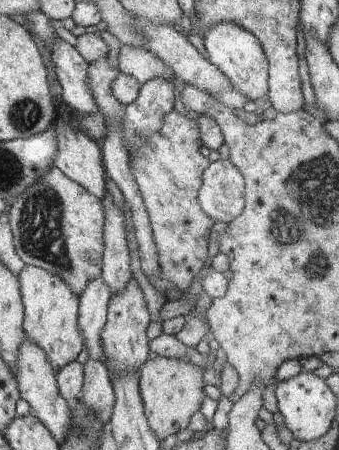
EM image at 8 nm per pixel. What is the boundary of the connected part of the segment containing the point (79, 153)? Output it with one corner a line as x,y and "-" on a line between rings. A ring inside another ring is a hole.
58,121
56,130
58,147
53,166
95,197
103,199
107,181
99,143
73,124

